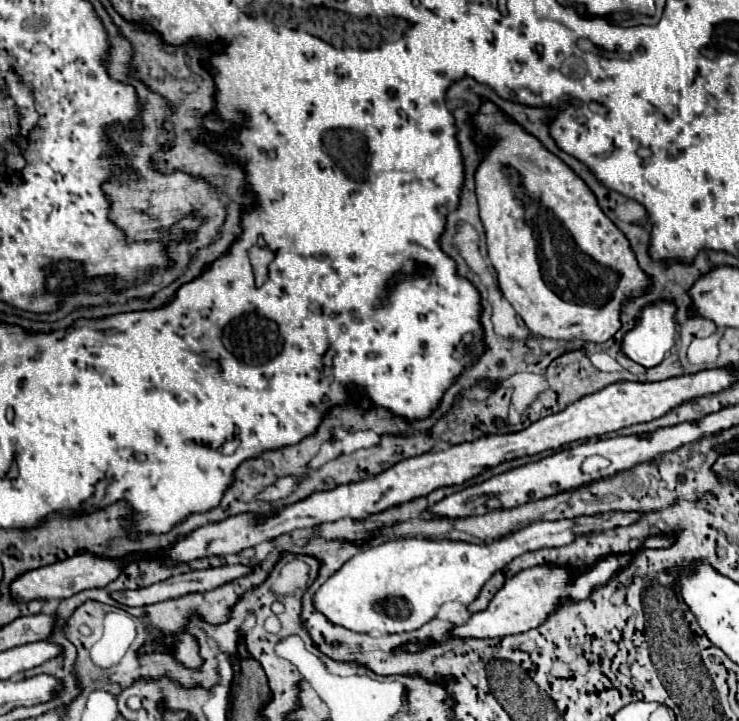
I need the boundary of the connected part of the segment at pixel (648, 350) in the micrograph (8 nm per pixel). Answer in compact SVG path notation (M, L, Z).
M657 302L653 306L647 306L637 326L625 334L623 352L645 368L657 366L673 348L673 334L677 328L673 314L673 304Z

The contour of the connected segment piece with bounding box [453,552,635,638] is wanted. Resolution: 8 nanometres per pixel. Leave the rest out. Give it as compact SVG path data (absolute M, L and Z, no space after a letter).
M635 552L607 554L591 564L591 568L583 568L583 572L579 572L579 568L571 568L571 564L541 564L527 568L503 584L487 610L471 614L465 624L455 626L453 634L463 638L499 638L537 628L547 620L547 616L551 616L551 612L555 612L555 608L559 608L559 600L585 600L595 588L607 586L613 576L631 564L631 556L635 556Z

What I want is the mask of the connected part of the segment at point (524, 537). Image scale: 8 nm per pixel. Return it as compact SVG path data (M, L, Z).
M607 512L607 516L583 516L583 520L535 522L489 544L439 542L425 538L387 540L379 546L359 550L345 562L343 568L317 590L315 608L333 624L371 636L417 630L437 614L443 602L455 600L465 606L473 602L483 584L515 556L539 548L567 546L575 536L631 526L635 520L639 520L639 516L631 516L631 512Z

